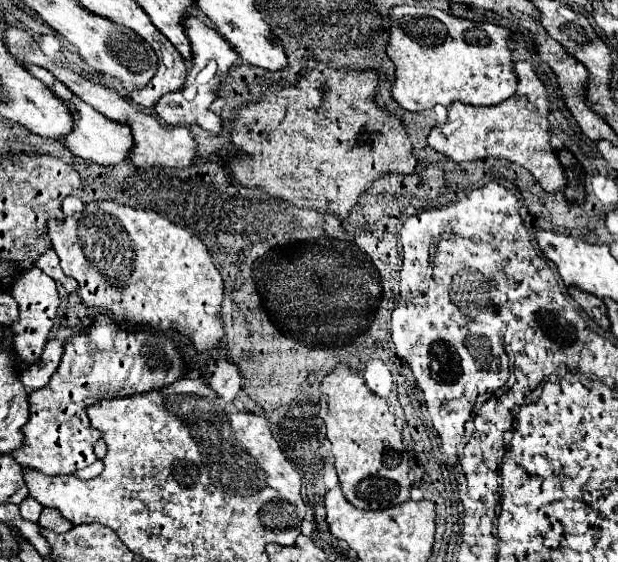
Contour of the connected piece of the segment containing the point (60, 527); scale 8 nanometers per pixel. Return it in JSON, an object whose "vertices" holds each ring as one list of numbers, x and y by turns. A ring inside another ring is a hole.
{"vertices":[[43,507,39,517,39,525,45,529,51,529,51,531,57,531,57,533,65,533,73,527,73,523,69,519,61,517,61,513,51,507]]}

